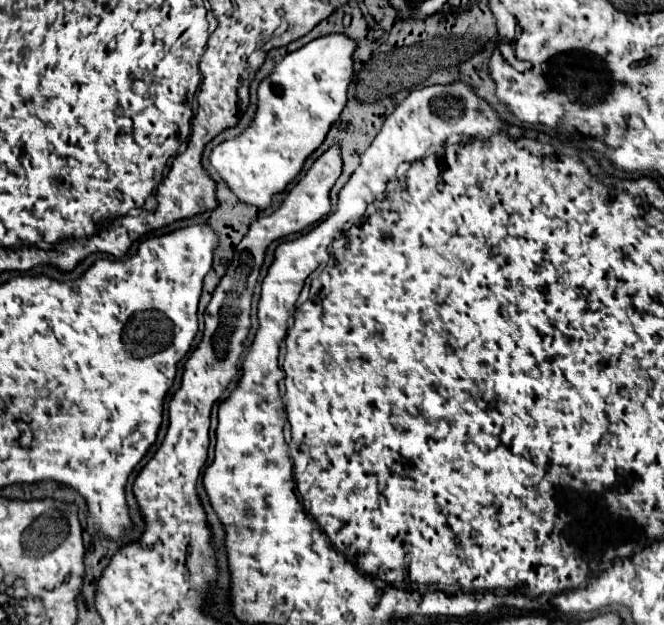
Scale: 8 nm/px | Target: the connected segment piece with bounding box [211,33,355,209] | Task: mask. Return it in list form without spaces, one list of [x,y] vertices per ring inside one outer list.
[[[343,33],[319,37],[289,53],[259,85],[259,107],[251,127],[243,135],[223,141],[211,153],[211,165],[241,201],[261,209],[269,207],[273,195],[285,189],[305,159],[323,143],[331,123],[347,103],[353,53],[353,41]]]

